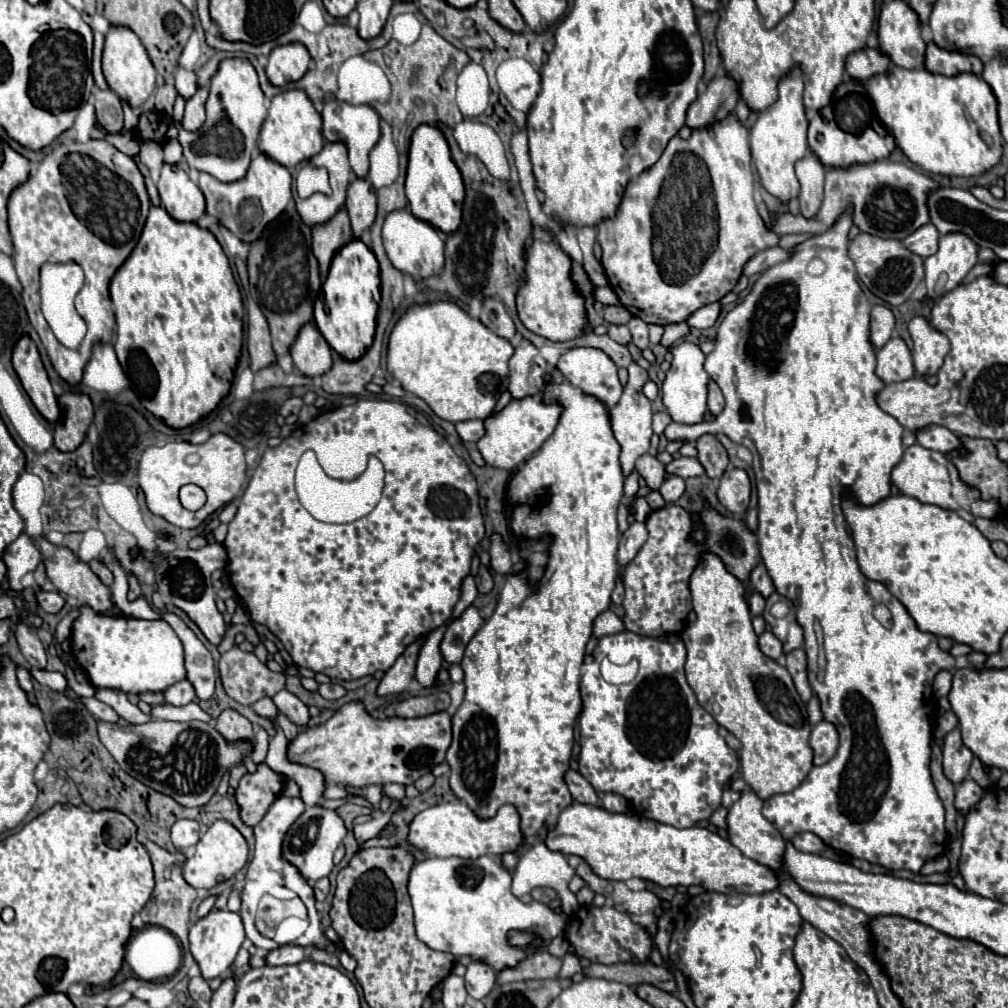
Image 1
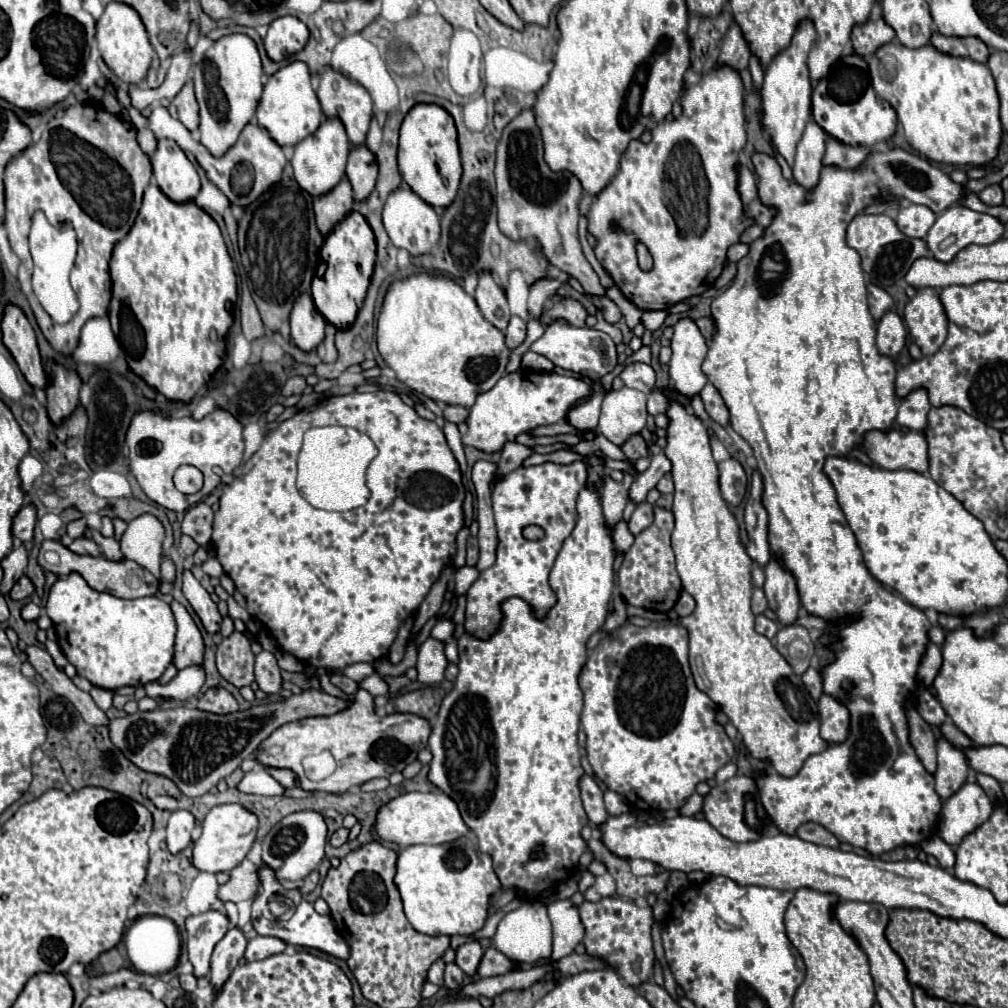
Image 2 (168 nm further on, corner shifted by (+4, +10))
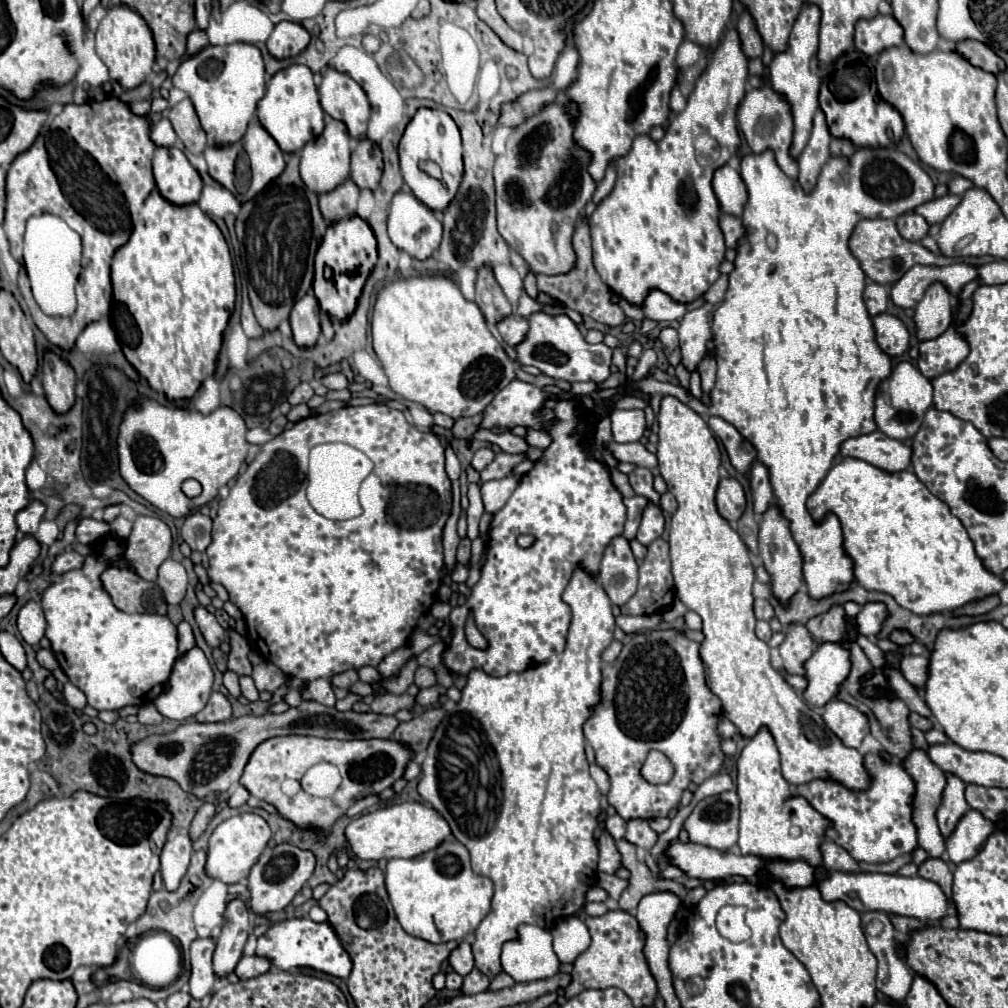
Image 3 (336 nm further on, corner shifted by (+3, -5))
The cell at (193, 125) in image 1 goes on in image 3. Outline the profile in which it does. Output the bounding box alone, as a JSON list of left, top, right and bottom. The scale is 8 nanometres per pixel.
[166,98,206,156]

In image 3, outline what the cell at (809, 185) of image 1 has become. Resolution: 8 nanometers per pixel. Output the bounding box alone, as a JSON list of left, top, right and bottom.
[798,110,832,192]

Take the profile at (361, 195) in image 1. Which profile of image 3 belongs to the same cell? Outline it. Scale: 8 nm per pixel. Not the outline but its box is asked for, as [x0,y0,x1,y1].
[350,138,382,190]

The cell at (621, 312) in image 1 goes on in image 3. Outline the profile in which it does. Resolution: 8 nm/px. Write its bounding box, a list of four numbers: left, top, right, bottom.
[494,102,596,274]

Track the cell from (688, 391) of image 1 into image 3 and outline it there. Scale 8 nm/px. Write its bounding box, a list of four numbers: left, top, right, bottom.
[680,304,712,372]

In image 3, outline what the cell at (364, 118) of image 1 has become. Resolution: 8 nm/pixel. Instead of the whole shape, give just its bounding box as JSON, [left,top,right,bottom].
[318,68,370,138]

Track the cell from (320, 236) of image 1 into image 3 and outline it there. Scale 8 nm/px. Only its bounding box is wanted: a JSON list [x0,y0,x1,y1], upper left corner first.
[320,178,360,222]

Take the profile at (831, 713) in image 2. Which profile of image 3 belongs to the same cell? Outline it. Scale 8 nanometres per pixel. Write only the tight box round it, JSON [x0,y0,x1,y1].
[824,699,870,748]

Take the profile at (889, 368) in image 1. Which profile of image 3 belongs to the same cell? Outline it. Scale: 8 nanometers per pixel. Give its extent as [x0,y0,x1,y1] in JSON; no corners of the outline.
[872,312,910,356]

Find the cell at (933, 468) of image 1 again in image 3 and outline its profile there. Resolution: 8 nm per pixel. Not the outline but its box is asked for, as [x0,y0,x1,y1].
[840,430,910,472]

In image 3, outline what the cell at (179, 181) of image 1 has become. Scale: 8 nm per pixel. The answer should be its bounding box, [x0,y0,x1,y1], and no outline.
[154,146,202,204]

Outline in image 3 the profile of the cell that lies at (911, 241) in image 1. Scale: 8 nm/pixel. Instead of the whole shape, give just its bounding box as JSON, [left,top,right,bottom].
[896,212,928,242]

